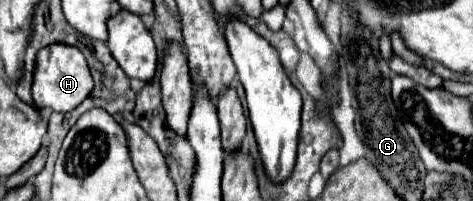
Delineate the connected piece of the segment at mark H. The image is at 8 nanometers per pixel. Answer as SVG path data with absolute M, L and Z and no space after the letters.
M51 44L37 54L37 70L33 78L33 100L37 108L49 108L55 112L69 112L77 108L93 90L91 70L83 52L69 44Z

